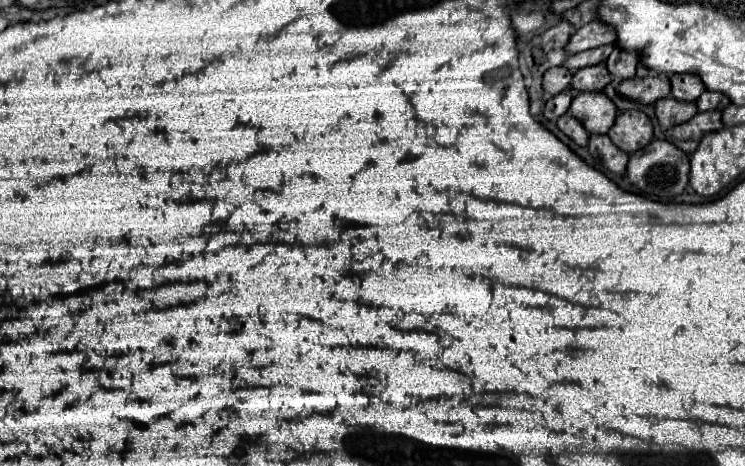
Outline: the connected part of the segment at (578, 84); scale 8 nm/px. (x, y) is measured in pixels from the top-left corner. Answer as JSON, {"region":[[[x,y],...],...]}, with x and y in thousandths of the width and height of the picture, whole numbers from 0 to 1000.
{"region":[[[808,133],[808,137],[792,142],[792,146],[779,146],[776,155],[770,155],[768,185],[776,197],[784,197],[784,193],[808,193],[821,172],[824,172],[824,163],[819,163],[819,155],[813,155],[813,137]]]}

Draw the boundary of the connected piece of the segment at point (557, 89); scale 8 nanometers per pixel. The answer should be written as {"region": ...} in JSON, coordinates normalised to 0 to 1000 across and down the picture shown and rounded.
{"region":[[[746,142],[746,146],[738,146],[733,159],[730,159],[730,176],[728,176],[728,189],[738,202],[752,202],[754,193],[762,189],[765,180],[765,163],[768,155],[760,150],[757,142]]]}

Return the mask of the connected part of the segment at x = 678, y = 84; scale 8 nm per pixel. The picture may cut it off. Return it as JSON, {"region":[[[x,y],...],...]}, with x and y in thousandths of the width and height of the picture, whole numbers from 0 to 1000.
{"region":[[[915,159],[915,163],[899,163],[902,176],[902,206],[907,215],[923,215],[923,219],[934,219],[937,206],[948,193],[942,172],[937,172],[937,163],[932,159]]]}

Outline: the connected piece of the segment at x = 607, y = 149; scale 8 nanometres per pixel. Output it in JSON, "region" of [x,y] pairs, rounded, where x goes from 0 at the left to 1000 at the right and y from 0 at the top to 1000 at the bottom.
{"region":[[[792,288],[789,313],[797,313],[800,330],[808,339],[808,348],[816,365],[821,365],[824,373],[840,369],[840,352],[843,352],[843,339],[846,339],[843,326],[835,326],[827,309],[821,309],[821,300],[816,300],[813,288],[808,288],[808,292]]]}

